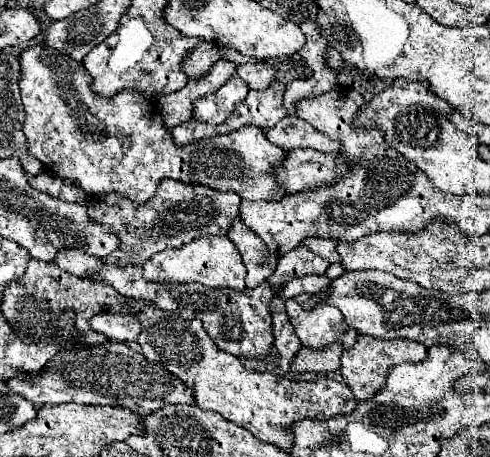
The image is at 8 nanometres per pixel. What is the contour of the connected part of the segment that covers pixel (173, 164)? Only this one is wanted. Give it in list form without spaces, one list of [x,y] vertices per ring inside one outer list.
[[[34,44],[22,50],[18,60],[22,68],[20,96],[26,110],[22,130],[28,138],[30,154],[34,154],[34,158],[38,158],[50,172],[64,178],[66,182],[79,183],[89,196],[117,192],[132,202],[146,202],[156,194],[160,180],[166,176],[222,192],[230,190],[236,192],[242,200],[282,200],[288,194],[278,184],[274,174],[274,168],[286,160],[286,150],[272,144],[262,128],[244,126],[234,132],[178,148],[174,146],[170,132],[162,126],[158,108],[138,90],[122,90],[112,98],[104,98],[90,88],[92,78],[86,74],[86,68],[80,62],[44,44]]]

